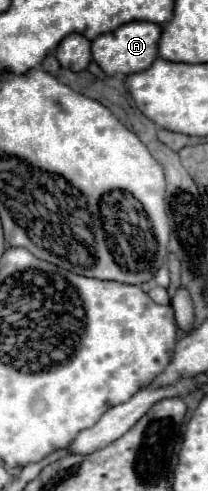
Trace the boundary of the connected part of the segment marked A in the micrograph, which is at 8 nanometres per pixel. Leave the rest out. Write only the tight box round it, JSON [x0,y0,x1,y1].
[92,21,162,75]

